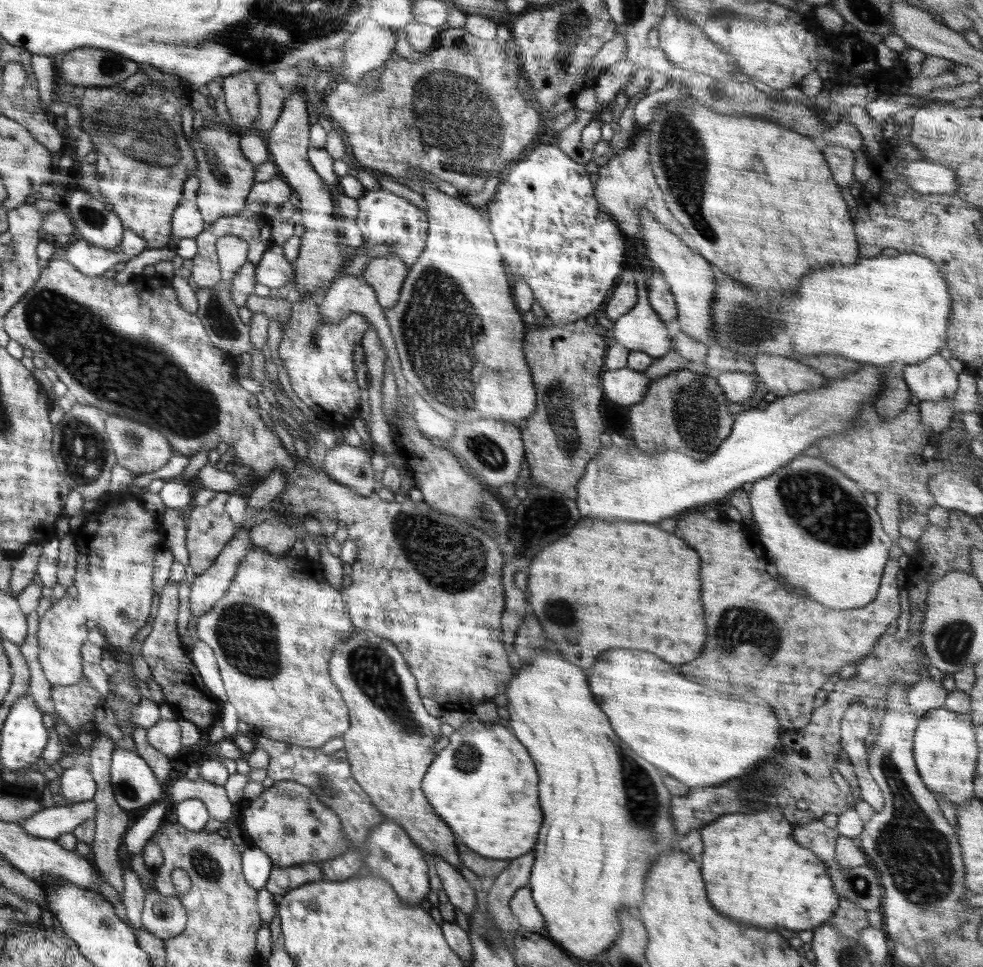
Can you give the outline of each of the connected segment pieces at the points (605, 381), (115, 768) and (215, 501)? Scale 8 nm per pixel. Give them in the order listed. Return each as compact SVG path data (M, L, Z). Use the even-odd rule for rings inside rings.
M626 366L618 370L604 370L601 373L600 384L608 399L619 406L631 406L642 402L651 381L644 372Z
M116 746L110 766L110 785L116 802L123 809L158 806L166 789L140 754Z
M215 491L213 498L206 506L196 506L190 512L187 520L186 546L189 554L189 565L192 566L194 574L202 574L212 566L213 560L220 554L220 551L232 540L237 532L237 525L233 523L230 515L226 512L225 506L230 492Z

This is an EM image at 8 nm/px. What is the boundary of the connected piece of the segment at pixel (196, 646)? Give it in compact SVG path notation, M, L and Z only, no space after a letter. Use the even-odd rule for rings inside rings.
M198 640L190 648L190 651L192 663L199 670L198 674L205 682L208 690L218 696L223 704L228 702L223 680L219 673L219 667L217 666L215 655L212 649L210 649L210 646L206 642Z

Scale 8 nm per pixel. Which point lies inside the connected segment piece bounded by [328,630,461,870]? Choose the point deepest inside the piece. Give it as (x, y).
(389, 743)

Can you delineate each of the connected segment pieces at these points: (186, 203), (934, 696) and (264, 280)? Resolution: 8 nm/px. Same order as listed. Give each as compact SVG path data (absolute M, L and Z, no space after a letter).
M183 199L174 209L171 225L173 243L181 238L196 238L204 230L204 221L196 201Z
M920 680L907 692L907 704L913 709L916 719L922 720L932 709L940 708L948 696L941 682Z
M274 244L264 253L255 272L257 284L272 290L288 284L294 276L295 271L284 258L282 248Z

